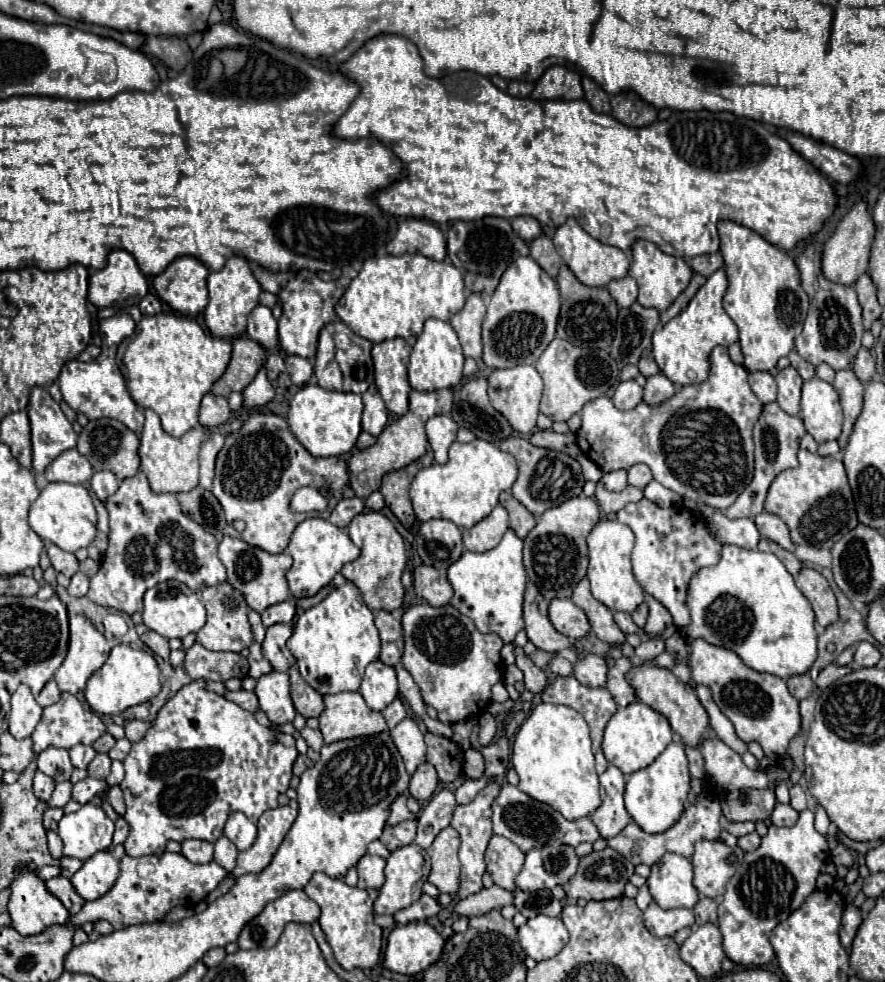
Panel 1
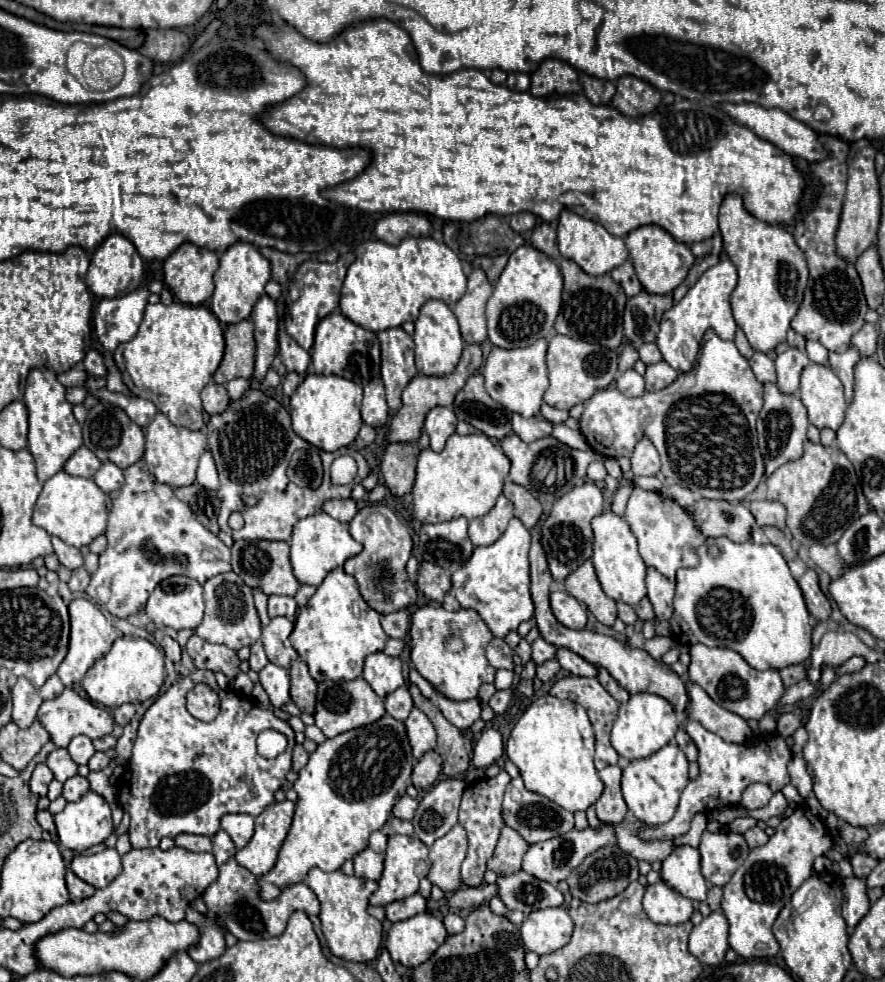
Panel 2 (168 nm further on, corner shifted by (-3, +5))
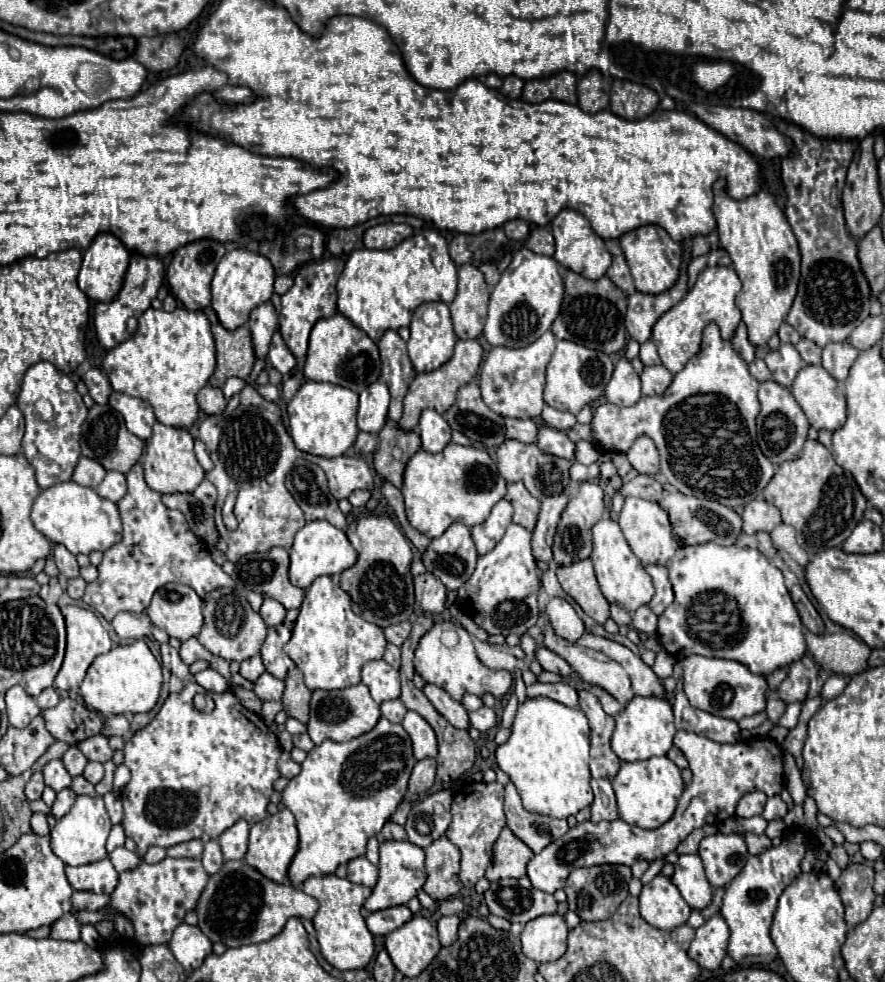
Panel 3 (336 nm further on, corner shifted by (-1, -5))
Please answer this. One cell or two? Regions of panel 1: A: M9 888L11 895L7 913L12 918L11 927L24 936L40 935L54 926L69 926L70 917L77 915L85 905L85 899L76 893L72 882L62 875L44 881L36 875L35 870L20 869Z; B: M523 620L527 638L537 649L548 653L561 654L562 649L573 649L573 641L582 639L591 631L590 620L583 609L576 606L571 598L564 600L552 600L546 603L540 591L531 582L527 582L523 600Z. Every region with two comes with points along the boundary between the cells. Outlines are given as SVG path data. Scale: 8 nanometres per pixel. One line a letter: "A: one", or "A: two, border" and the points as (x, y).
A: two, border (45, 881), (47, 890), (61, 903), (70, 916)
B: two, border (548, 603), (547, 612), (551, 624), (572, 641)

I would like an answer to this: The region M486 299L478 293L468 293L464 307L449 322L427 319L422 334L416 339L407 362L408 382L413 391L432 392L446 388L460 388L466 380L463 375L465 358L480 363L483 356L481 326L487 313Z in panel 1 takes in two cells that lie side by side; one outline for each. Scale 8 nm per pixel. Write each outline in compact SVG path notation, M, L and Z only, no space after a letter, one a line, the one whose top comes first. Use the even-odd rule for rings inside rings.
M468 293L464 307L449 319L457 333L465 358L475 359L480 363L483 356L481 326L487 313L486 299L478 293Z
M427 319L422 334L416 339L407 362L408 382L413 391L432 392L446 388L460 388L466 380L463 375L465 356L457 333L446 321Z

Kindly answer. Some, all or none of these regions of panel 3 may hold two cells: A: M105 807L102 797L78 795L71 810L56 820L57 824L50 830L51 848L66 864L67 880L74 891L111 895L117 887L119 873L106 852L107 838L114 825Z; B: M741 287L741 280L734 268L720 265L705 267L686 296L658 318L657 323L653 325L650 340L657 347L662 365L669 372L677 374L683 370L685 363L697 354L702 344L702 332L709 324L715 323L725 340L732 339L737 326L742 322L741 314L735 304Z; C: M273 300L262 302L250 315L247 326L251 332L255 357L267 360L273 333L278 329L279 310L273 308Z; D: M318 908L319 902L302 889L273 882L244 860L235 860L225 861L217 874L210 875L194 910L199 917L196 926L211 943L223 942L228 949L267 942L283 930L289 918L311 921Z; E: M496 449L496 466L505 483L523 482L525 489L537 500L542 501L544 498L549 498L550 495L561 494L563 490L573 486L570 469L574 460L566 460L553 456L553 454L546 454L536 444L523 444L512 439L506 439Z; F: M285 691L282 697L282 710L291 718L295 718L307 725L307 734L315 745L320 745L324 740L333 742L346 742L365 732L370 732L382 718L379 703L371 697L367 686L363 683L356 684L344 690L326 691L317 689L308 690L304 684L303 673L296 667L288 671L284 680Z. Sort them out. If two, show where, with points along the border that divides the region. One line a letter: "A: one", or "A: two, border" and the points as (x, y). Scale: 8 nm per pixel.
A: two, border (107, 857), (80, 865), (66, 865)
B: one
C: one
D: one
E: one
F: two, border (312, 691), (309, 708), (307, 724)

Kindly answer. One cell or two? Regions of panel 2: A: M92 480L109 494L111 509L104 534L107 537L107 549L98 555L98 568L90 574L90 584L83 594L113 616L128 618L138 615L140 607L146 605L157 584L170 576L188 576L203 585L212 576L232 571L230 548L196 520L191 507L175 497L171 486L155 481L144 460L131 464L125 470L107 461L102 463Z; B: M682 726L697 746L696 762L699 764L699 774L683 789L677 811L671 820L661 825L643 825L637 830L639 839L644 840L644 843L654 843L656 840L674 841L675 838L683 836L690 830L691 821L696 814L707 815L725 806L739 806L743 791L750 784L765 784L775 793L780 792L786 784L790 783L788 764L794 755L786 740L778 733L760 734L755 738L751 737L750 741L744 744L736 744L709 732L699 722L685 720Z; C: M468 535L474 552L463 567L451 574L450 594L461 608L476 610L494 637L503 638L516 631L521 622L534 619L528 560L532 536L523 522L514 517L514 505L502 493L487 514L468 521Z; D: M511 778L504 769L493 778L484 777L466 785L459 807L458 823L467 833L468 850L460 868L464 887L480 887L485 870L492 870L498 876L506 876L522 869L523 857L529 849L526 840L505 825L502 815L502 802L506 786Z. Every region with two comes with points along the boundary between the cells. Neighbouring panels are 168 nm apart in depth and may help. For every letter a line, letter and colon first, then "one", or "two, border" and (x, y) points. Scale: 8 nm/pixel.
A: two, border (123, 470), (124, 481), (122, 485), (108, 493)
B: one
C: two, border (514, 517), (508, 522), (502, 533), (493, 543), (474, 547)
D: two, border (504, 824), (496, 839), (493, 853), (485, 864), (486, 868)

